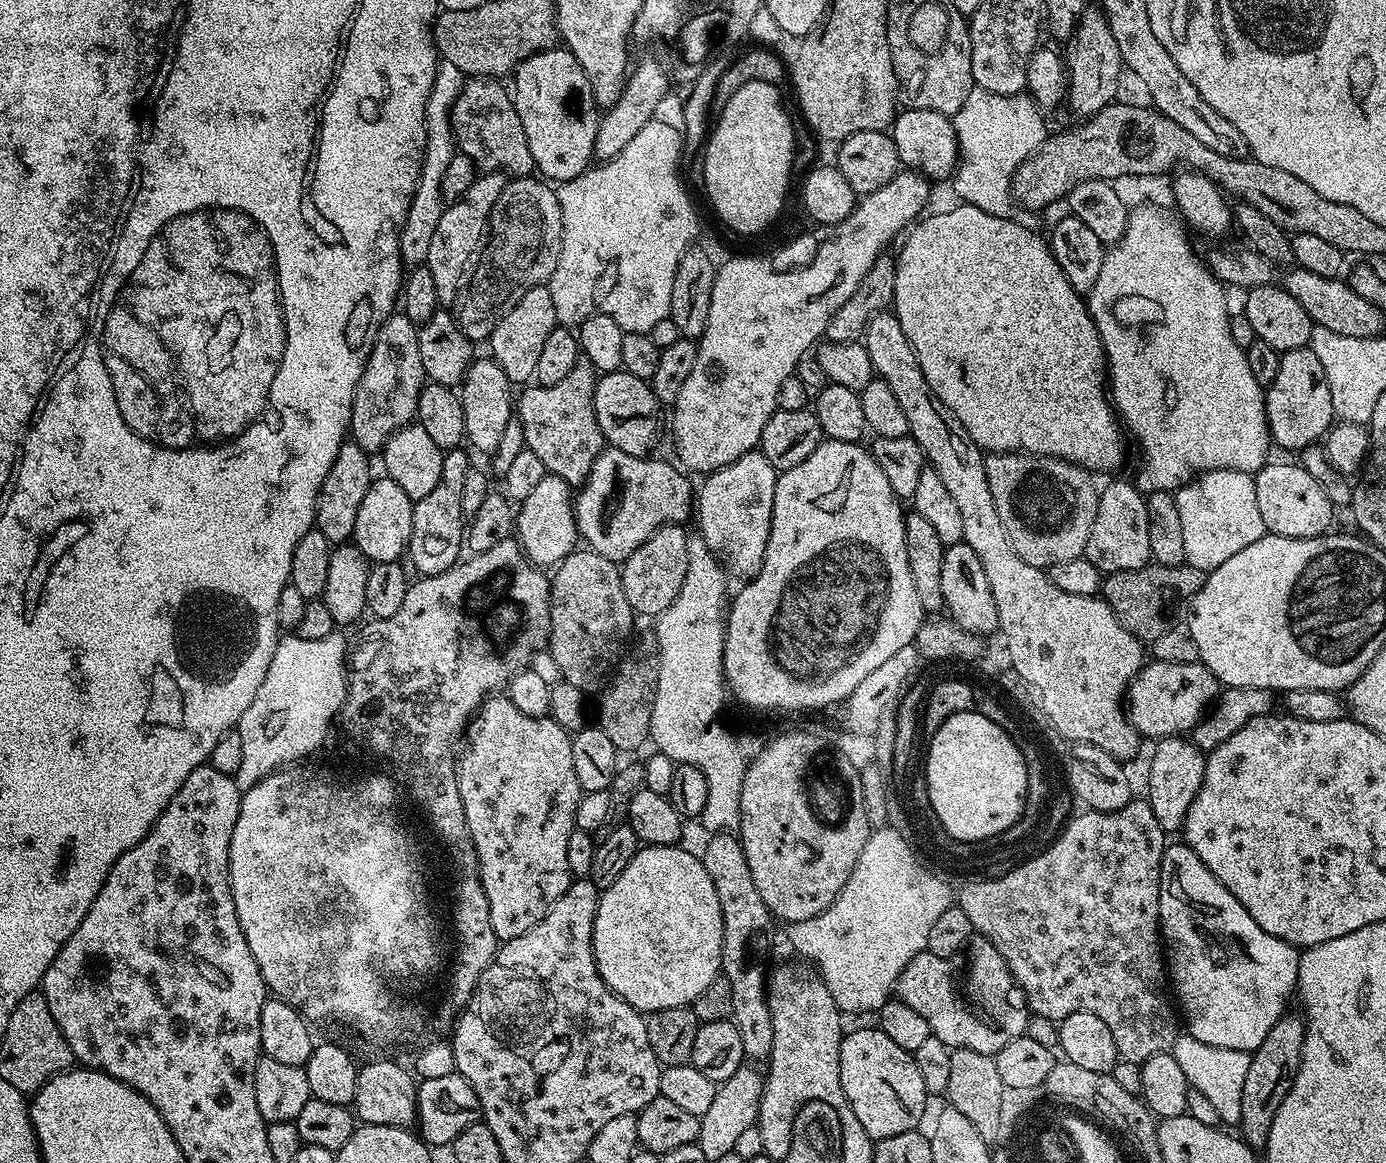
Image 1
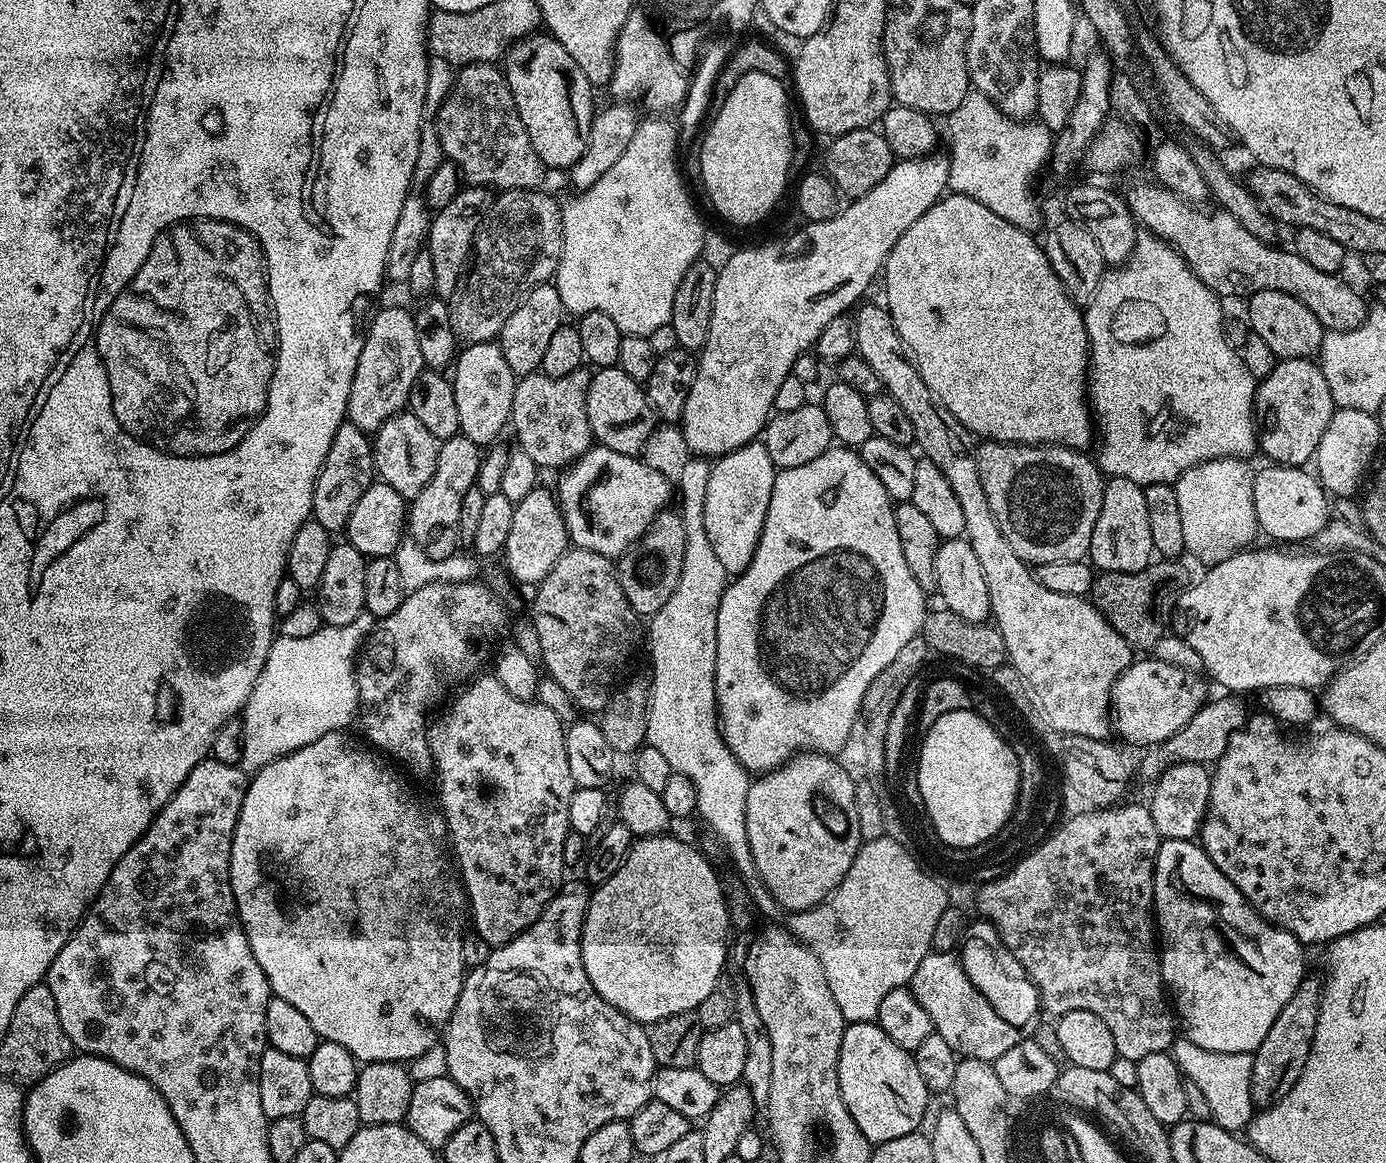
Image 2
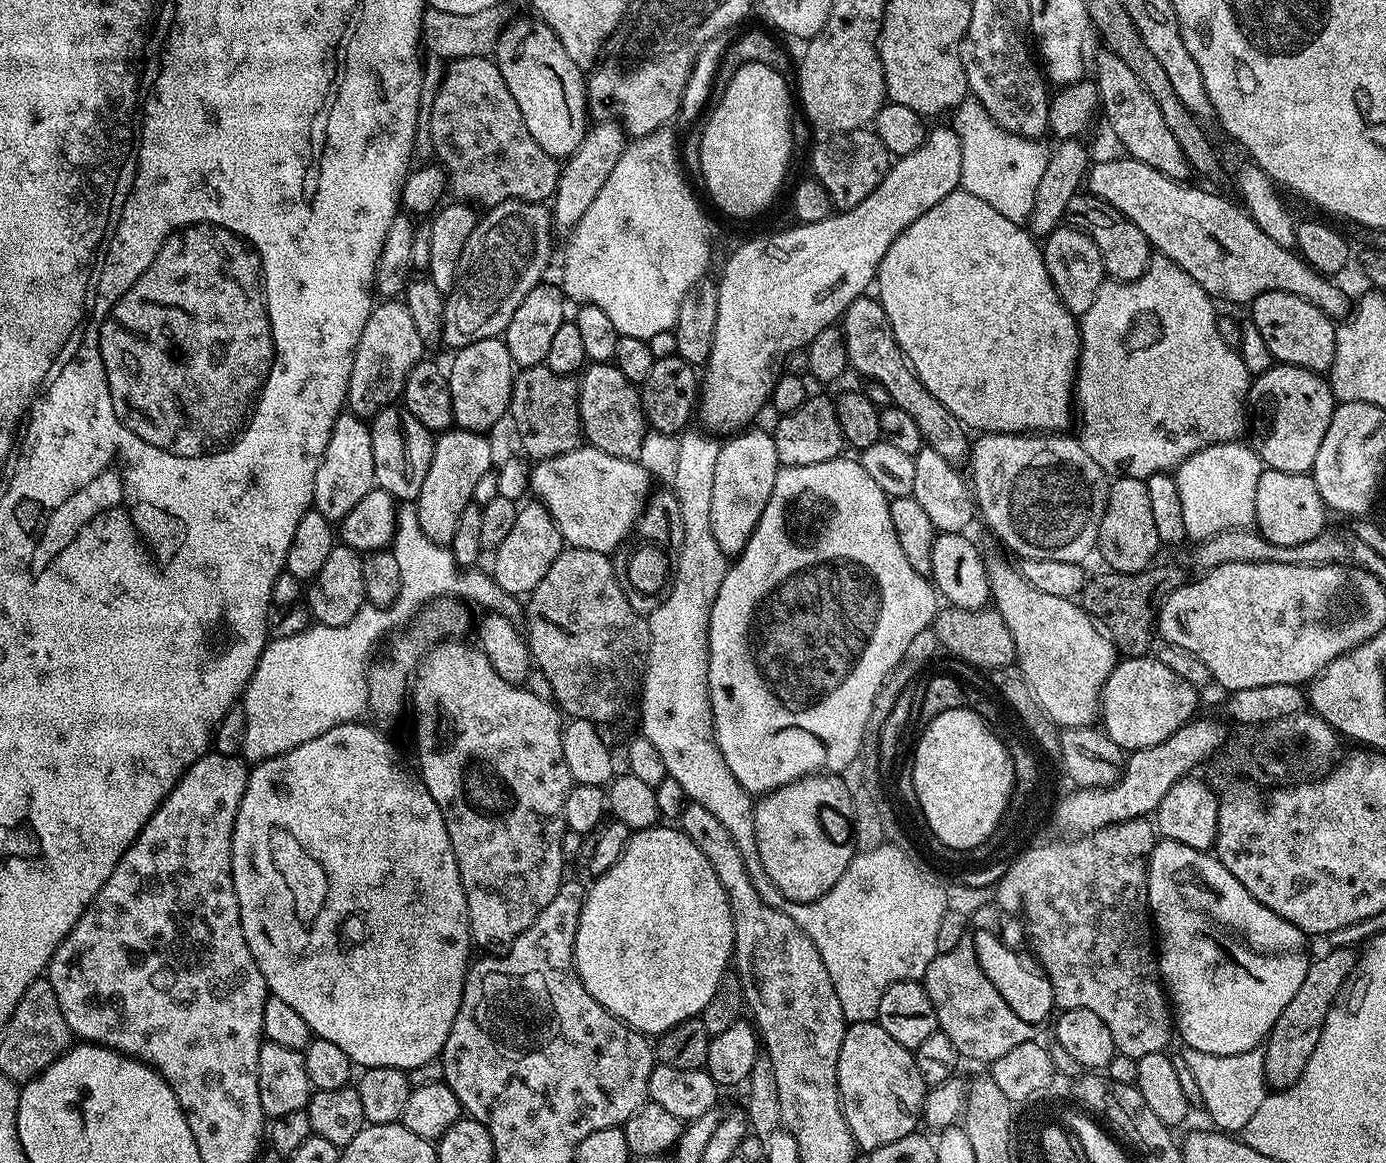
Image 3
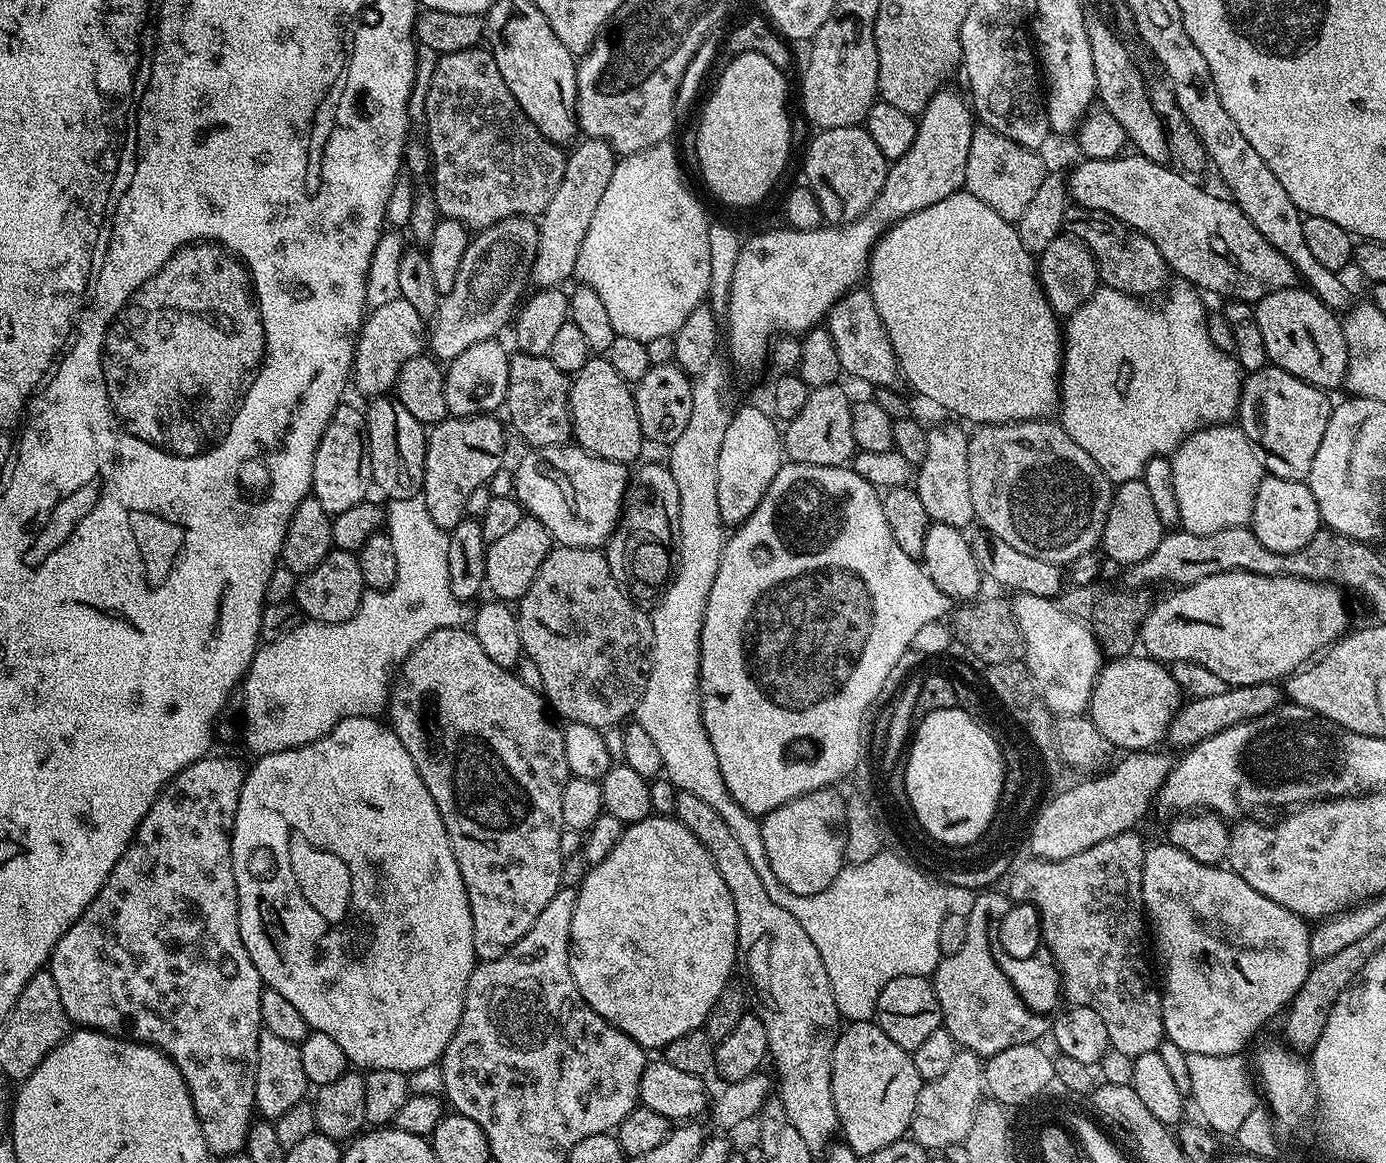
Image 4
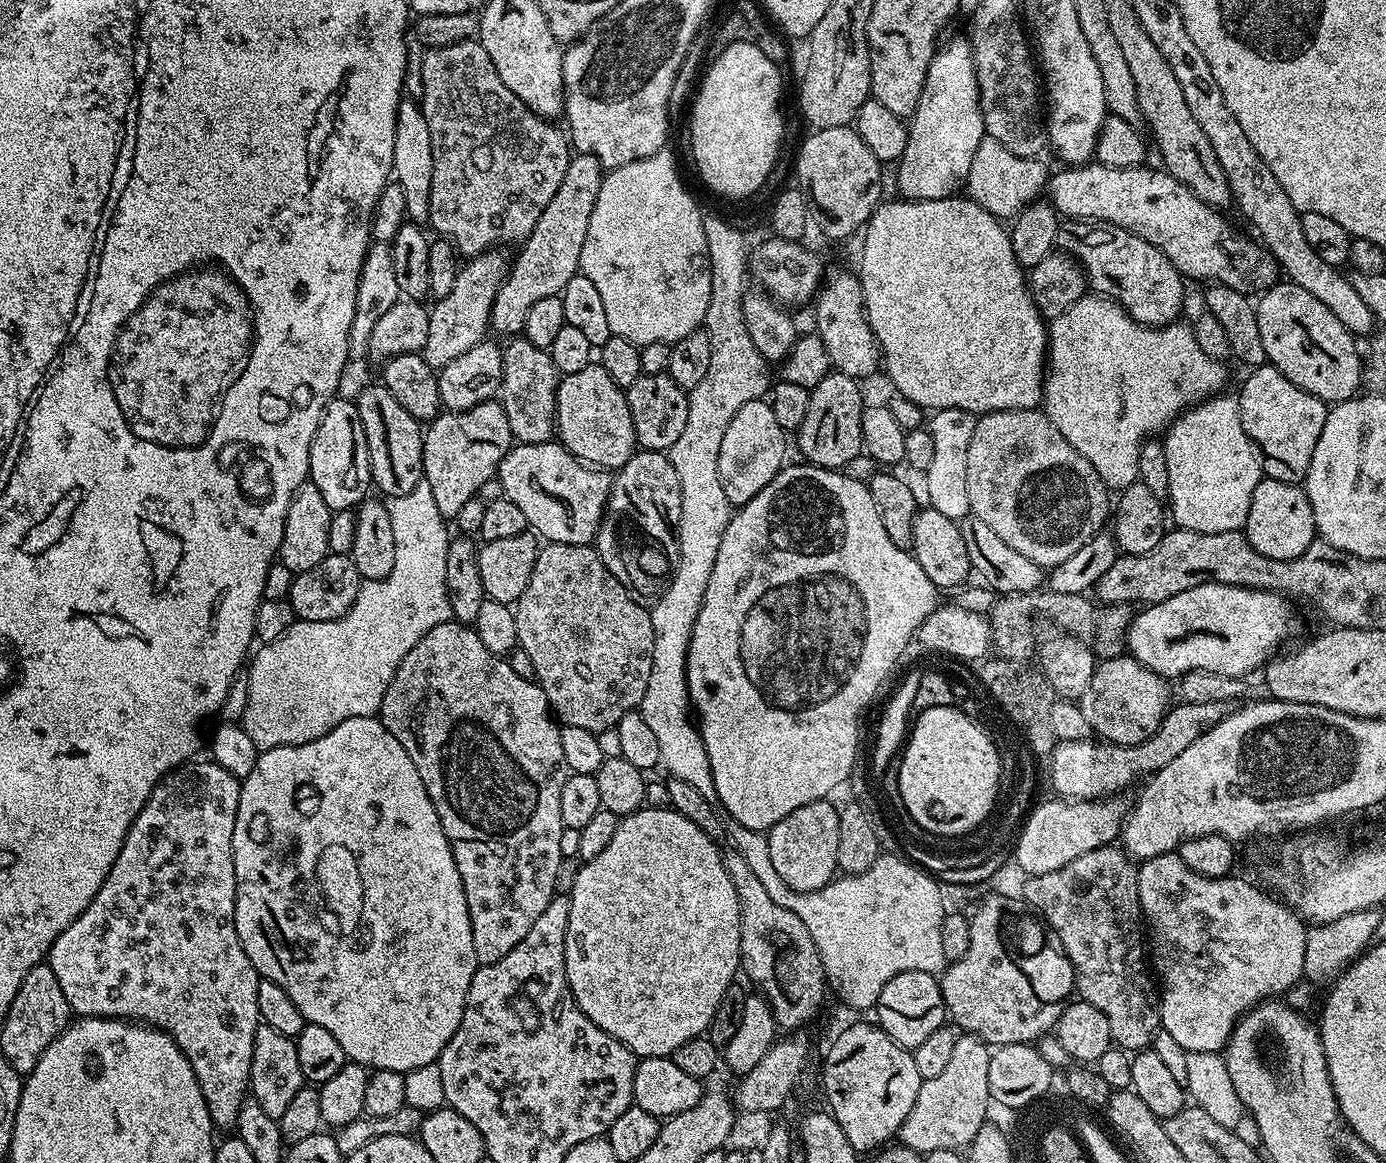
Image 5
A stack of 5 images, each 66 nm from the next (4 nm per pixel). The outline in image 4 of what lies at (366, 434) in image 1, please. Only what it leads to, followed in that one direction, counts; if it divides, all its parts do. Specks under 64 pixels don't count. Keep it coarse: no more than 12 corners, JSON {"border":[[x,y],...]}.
{"border":[[398,299],[371,309],[351,383],[389,395],[425,348],[426,320]]}

